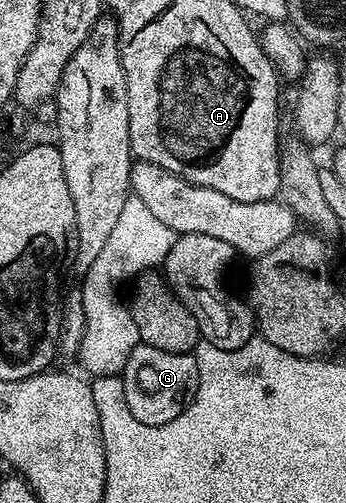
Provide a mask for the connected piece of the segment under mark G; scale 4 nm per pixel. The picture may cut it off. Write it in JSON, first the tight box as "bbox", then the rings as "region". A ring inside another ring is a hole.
{"bbox":[120,342,199,427],"region":[[[138,342],[137,347],[131,349],[131,357],[120,377],[131,417],[135,417],[137,423],[152,427],[167,425],[167,421],[175,421],[195,397],[199,385],[197,357],[193,353],[163,353],[163,349]]]}

